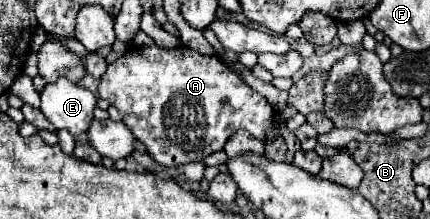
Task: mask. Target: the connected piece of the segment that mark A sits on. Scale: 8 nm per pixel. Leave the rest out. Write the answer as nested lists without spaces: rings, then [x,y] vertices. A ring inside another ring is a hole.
[[[149,45],[143,47],[143,51],[135,49],[131,53],[125,53],[121,59],[107,65],[107,71],[99,81],[99,97],[107,99],[121,111],[123,123],[131,127],[133,135],[147,147],[147,153],[165,167],[203,161],[207,155],[223,149],[225,141],[237,129],[247,129],[251,135],[265,139],[265,131],[273,123],[275,115],[267,99],[251,89],[243,81],[243,77],[229,69],[223,61],[219,61],[215,55],[201,55],[183,45],[175,49]]]

